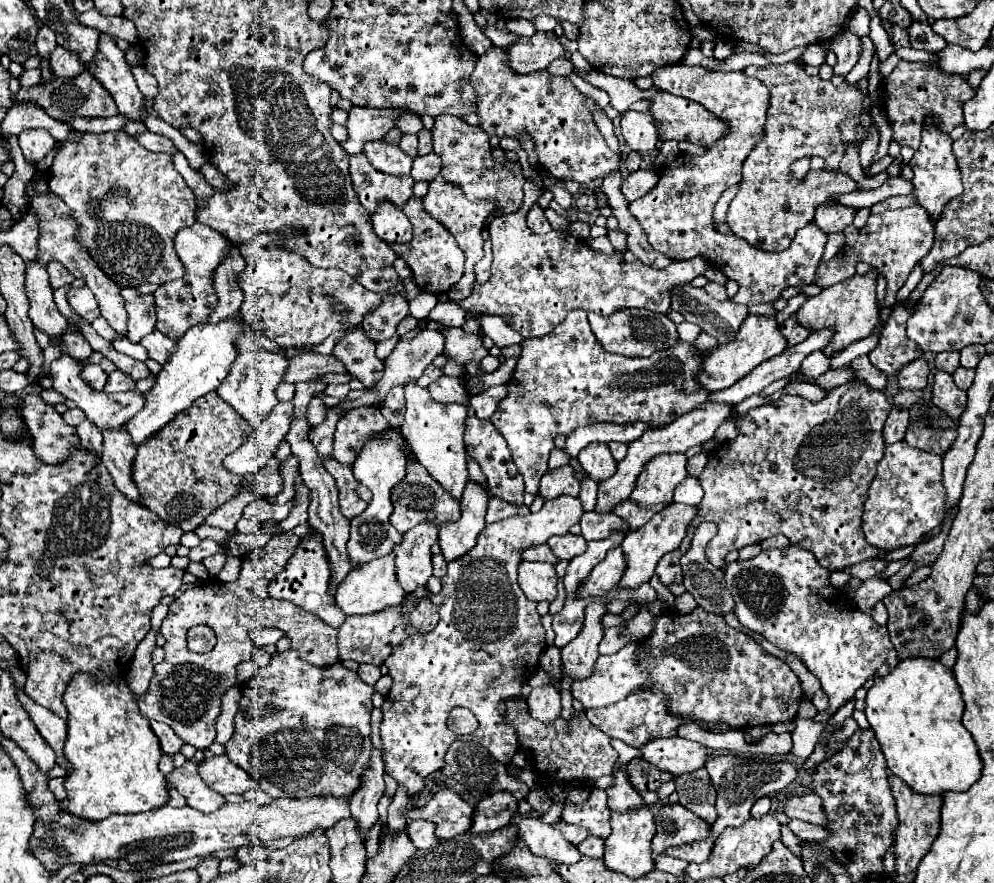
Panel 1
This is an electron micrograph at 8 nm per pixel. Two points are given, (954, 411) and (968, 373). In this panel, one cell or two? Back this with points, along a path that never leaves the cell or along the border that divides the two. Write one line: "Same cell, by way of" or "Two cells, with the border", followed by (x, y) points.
Two cells, with the border (952, 374), (952, 378), (954, 379), (956, 386), (958, 388), (961, 388), (962, 390), (967, 391)

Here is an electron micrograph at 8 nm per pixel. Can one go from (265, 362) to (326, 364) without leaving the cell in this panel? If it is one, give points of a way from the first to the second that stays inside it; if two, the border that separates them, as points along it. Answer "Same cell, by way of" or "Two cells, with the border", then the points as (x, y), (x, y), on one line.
Two cells, with the border (283, 381), (283, 377), (287, 373), (287, 358)

